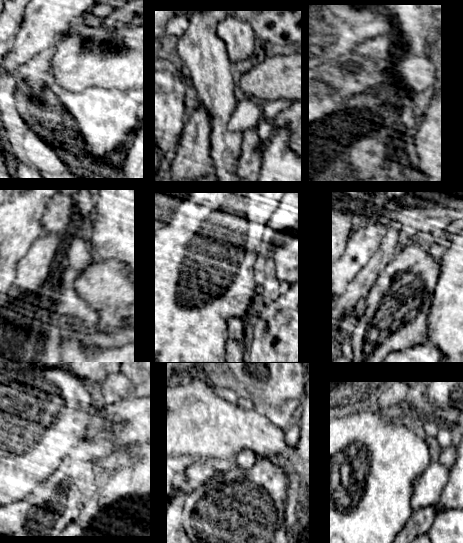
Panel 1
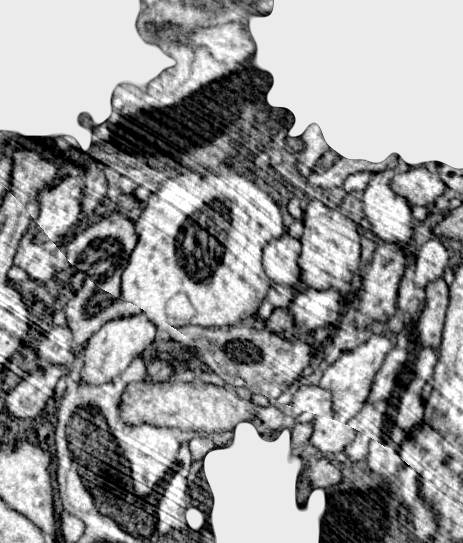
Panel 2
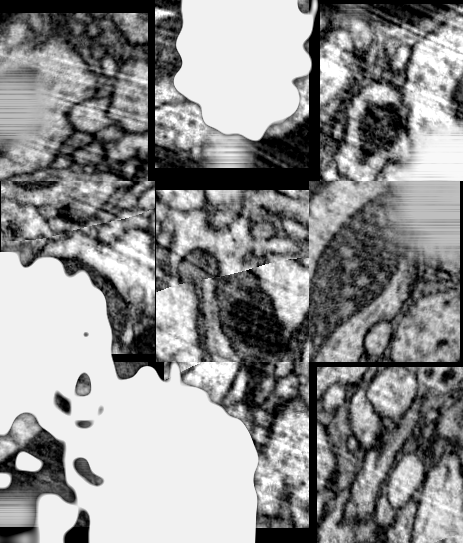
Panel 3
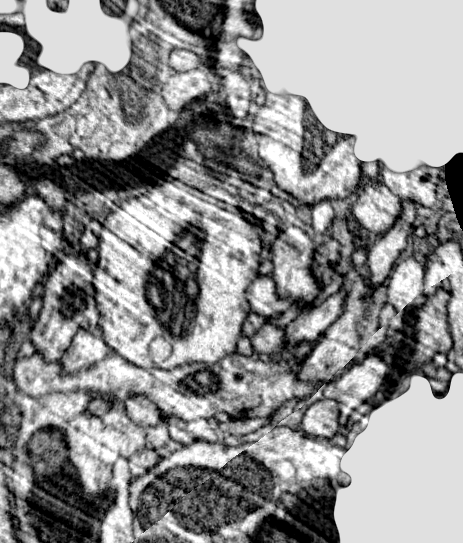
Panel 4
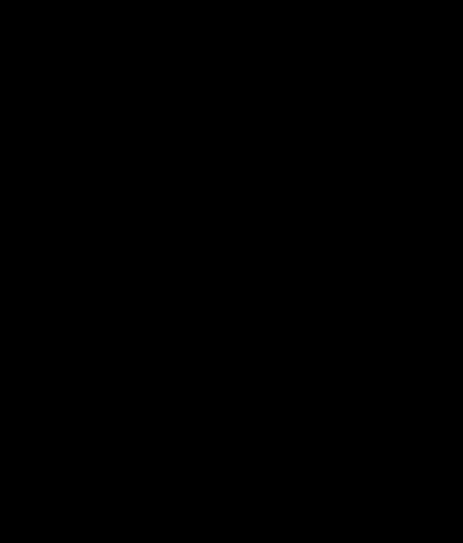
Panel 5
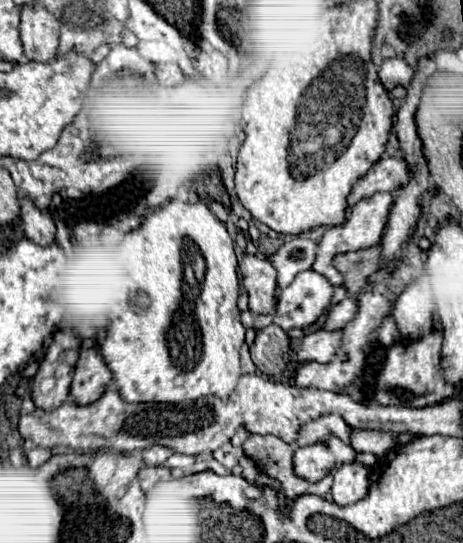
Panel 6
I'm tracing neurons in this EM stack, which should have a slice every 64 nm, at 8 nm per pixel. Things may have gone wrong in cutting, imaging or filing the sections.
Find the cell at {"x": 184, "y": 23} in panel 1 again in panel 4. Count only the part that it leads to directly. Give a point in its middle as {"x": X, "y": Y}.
{"x": 323, "y": 215}

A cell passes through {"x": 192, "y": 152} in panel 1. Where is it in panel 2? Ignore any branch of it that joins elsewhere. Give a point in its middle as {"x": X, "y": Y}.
{"x": 378, "y": 298}

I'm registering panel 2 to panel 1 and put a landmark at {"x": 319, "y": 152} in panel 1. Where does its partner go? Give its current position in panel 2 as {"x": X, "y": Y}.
{"x": 218, "y": 117}

